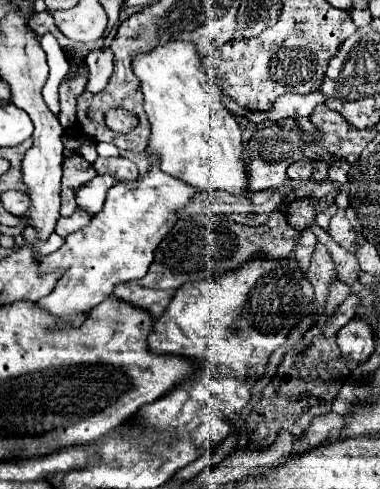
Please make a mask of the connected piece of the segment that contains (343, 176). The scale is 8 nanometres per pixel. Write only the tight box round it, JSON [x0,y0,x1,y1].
[327,161,349,187]

